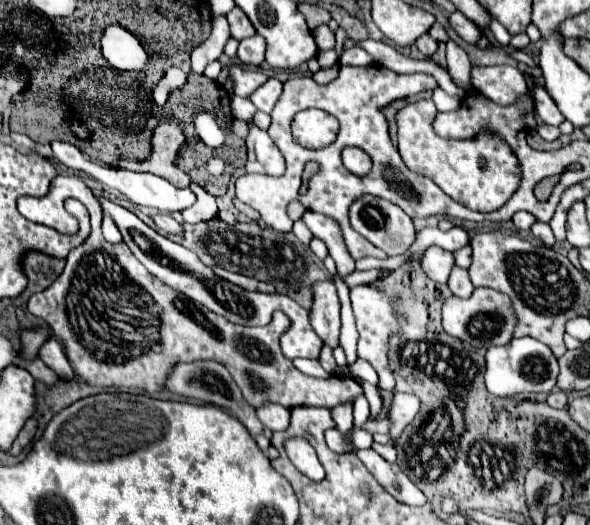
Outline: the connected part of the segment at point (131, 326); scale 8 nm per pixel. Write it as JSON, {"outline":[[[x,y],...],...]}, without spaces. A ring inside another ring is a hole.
{"outline":[[[58,175],[52,183],[50,193],[42,199],[20,197],[18,211],[26,215],[26,219],[52,227],[62,235],[74,235],[78,233],[78,221],[64,208],[64,202],[68,197],[78,199],[88,209],[90,221],[92,221],[92,233],[86,239],[86,243],[76,247],[72,255],[66,259],[66,267],[60,273],[60,277],[46,291],[34,293],[30,297],[28,311],[36,317],[52,319],[52,329],[56,337],[62,339],[68,359],[72,359],[76,373],[86,383],[100,385],[100,387],[112,387],[112,385],[134,387],[134,389],[144,389],[152,393],[152,391],[164,389],[164,379],[170,373],[170,367],[174,363],[214,359],[222,363],[234,375],[234,381],[238,383],[244,399],[252,407],[260,407],[266,401],[274,401],[274,403],[282,403],[288,409],[300,407],[300,405],[334,409],[336,405],[348,399],[356,399],[362,393],[360,385],[354,379],[340,379],[336,375],[332,379],[308,377],[302,371],[298,371],[290,359],[284,357],[280,349],[280,335],[288,331],[290,319],[282,311],[276,311],[272,317],[272,323],[268,323],[266,327],[242,327],[242,325],[230,323],[228,319],[208,311],[204,305],[188,299],[184,293],[168,287],[158,277],[154,277],[150,271],[146,271],[146,267],[134,257],[134,253],[128,249],[126,243],[118,243],[118,245],[108,243],[100,229],[100,223],[102,223],[100,201],[92,195],[92,191],[84,185],[84,181],[78,175]],[[252,377],[262,381],[260,389],[254,387]]]}

